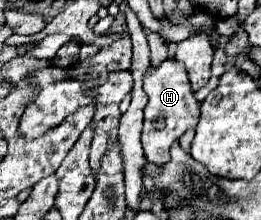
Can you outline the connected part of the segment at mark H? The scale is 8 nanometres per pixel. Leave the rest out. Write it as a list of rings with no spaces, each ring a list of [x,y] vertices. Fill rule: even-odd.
[[[165,59],[159,65],[151,65],[143,79],[143,89],[149,95],[149,103],[143,111],[143,133],[141,145],[147,161],[155,165],[163,165],[169,161],[169,147],[175,139],[179,139],[189,127],[195,127],[199,121],[199,103],[189,85],[189,77],[185,69],[175,59]]]

